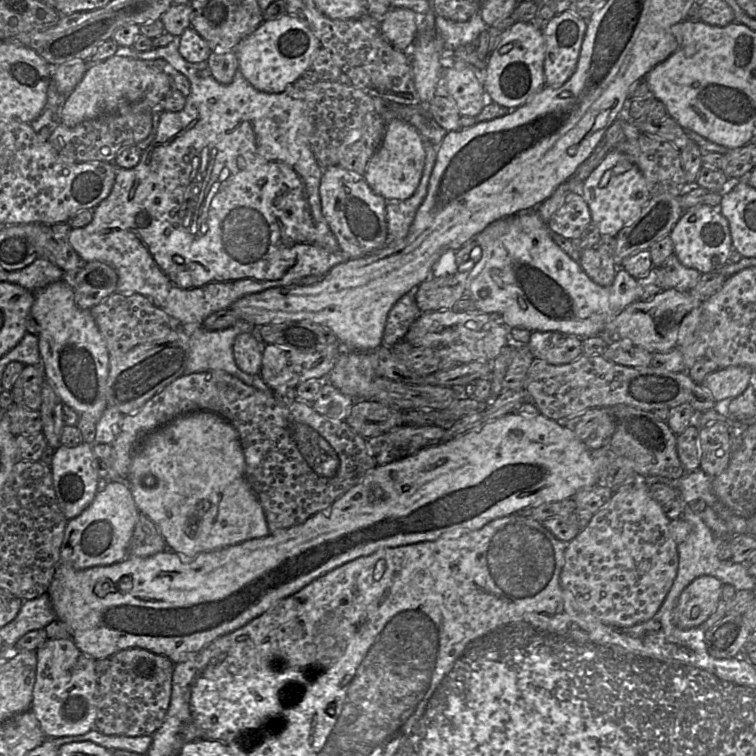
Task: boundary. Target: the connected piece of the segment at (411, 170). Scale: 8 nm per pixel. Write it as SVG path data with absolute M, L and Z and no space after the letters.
M400 119L386 123L381 144L366 165L363 175L365 181L376 194L387 202L408 199L418 187L425 164L423 141L418 130Z

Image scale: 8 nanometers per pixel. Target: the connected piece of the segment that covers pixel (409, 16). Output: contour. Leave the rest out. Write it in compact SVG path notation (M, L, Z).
M392 8L379 18L379 28L394 48L409 51L417 38L419 16L407 8Z

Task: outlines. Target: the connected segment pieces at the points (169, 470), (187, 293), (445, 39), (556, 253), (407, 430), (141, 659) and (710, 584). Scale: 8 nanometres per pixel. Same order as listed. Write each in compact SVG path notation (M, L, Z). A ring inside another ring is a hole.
M193 411L176 417L169 423L150 432L142 440L138 451L133 456L130 471L125 483L128 485L132 493L139 512L146 515L159 528L159 531L166 542L167 549L176 552L178 555L194 558L201 553L238 545L254 539L264 538L270 534L264 510L251 485L246 479L245 471L245 457L238 434L234 427L227 420L213 412ZM147 476L154 477L154 484L152 486L144 485L144 479Z
M174 36L173 41L171 43L169 43L167 46L160 47L160 48L153 48L152 50L150 50L148 52L137 52L137 53L134 54L133 58L135 58L135 59L145 59L147 61L152 61L152 60L155 60L155 59L164 59L172 67L172 69L174 69L174 70L178 71L179 73L183 74L184 76L186 76L187 79L190 82L190 93L186 97L186 102L185 102L184 108L181 111L178 111L178 112L163 111L161 109L161 106L152 108L153 117L152 117L151 132L143 141L136 144L136 147L139 150L142 151L142 155L141 155L141 159L140 159L139 163L131 169L117 168L116 178L115 178L115 183L113 185L113 188L112 188L110 194L107 196L107 198L105 198L103 201L101 201L94 208L94 217L93 217L92 221L85 227L72 228L69 231L68 239L69 239L69 242L70 242L71 246L74 248L74 250L77 252L77 254L80 256L80 258L83 260L84 263L97 260L97 261L107 263L107 264L109 264L109 265L111 265L112 267L115 268L115 270L118 273L118 284L117 284L117 291L116 292L118 292L118 293L136 293L136 294L141 294L141 295L149 298L153 302L154 305L161 308L163 311L165 311L170 316L170 325L171 325L172 329L175 329L177 327L177 325L182 325L183 326L184 332L189 337L189 345L190 345L189 359L188 359L186 369L184 371L184 375L189 375L189 374L193 374L193 373L207 372L207 371L212 371L212 370L222 370L222 371L225 371L226 373L238 378L239 380L241 380L246 385L254 387L254 388L264 392L267 396L272 396L273 391L265 384L265 382L262 380L261 376L259 374L250 375L250 374L247 374L247 373L243 372L242 370L240 370L237 367L237 365L235 363L235 360L234 360L234 357L233 357L232 346L233 346L233 342L234 342L235 337L237 335L239 335L240 333L243 333L243 332L251 332L252 333L254 329L257 329L259 327L254 327L253 325L251 325L249 323L246 323L246 322L243 322L243 321L238 321L232 327L225 328L225 329L222 329L222 330L208 331L208 330L205 330L203 328L203 322L210 315L214 314L215 312L218 312L218 311L229 308L232 303L234 303L235 301L237 301L238 299L240 299L244 296L259 293L259 292L265 291L265 290L270 289L270 288L288 286L288 285L292 284L292 282L295 281L295 280L298 280L298 279L301 279L301 278L304 278L304 277L308 277L308 276L311 276L311 275L313 275L313 276L317 276L317 275L318 276L325 276L332 267L334 267L335 265L337 265L339 263L342 263L342 262L345 262L346 260L348 260L347 255L339 247L333 233L331 232L331 230L330 230L330 228L329 228L329 226L328 226L328 224L327 224L327 222L326 222L326 220L323 217L322 212L321 212L321 203L320 203L320 196L319 196L319 185L320 185L323 169L319 166L313 152L311 151L311 145L310 145L310 141L309 141L310 124L309 124L309 120L308 120L307 104L306 104L306 101L305 101L304 96L302 95L302 93L300 93L291 84L286 86L285 90L282 91L281 93L261 92L261 91L258 91L257 89L255 89L238 72L235 75L234 80L232 81L232 83L230 83L228 85L220 84L210 74L210 71L208 69L206 61L205 62L199 62L199 63L188 62L181 56L181 54L179 53L178 47L179 47L179 37Z
M480 14L465 22L455 22L442 16L435 16L436 34L441 38L447 53L452 53L460 46L472 44L488 26Z
M534 210L517 213L507 216L489 224L483 231L473 238L481 248L481 259L477 262L470 275L467 294L472 299L478 311L487 314L497 314L500 320L508 327L509 332L513 327L522 327L530 331L558 331L561 333L574 335L579 338L586 338L599 334L606 334L607 324L629 304L639 300L639 287L637 280L625 269L618 267L614 281L609 286L600 286L585 273L580 264L567 255L551 238L548 224L543 222L538 212Z
M402 425L367 439L368 448L375 463L384 465L443 442L445 431L439 426Z
M141 648L120 651L109 659L109 669L98 678L95 728L108 736L152 736L162 726L170 706L175 664Z
M702 575L694 579L680 594L673 613L675 625L681 629L700 626L717 608L722 598L723 583L712 575Z

